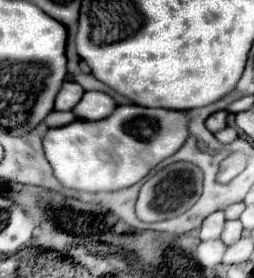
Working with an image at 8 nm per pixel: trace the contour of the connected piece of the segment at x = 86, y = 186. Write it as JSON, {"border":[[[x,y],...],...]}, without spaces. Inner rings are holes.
{"border":[[[120,105],[102,121],[72,121],[64,127],[48,129],[42,147],[52,173],[62,187],[104,193],[120,191],[138,183],[160,161],[174,155],[186,137],[188,117],[182,111]]]}

